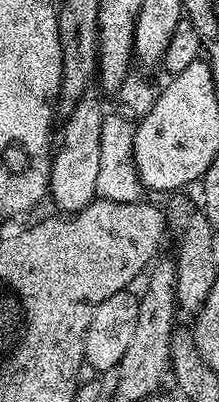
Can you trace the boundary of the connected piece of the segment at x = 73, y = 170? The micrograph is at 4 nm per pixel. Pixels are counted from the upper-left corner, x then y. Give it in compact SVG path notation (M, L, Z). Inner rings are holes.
M86 95L77 102L69 117L64 118L65 130L61 133L61 146L55 149L49 163L48 196L65 215L75 215L86 209L97 197L96 179L99 174L100 132L103 130L104 116L101 105Z

